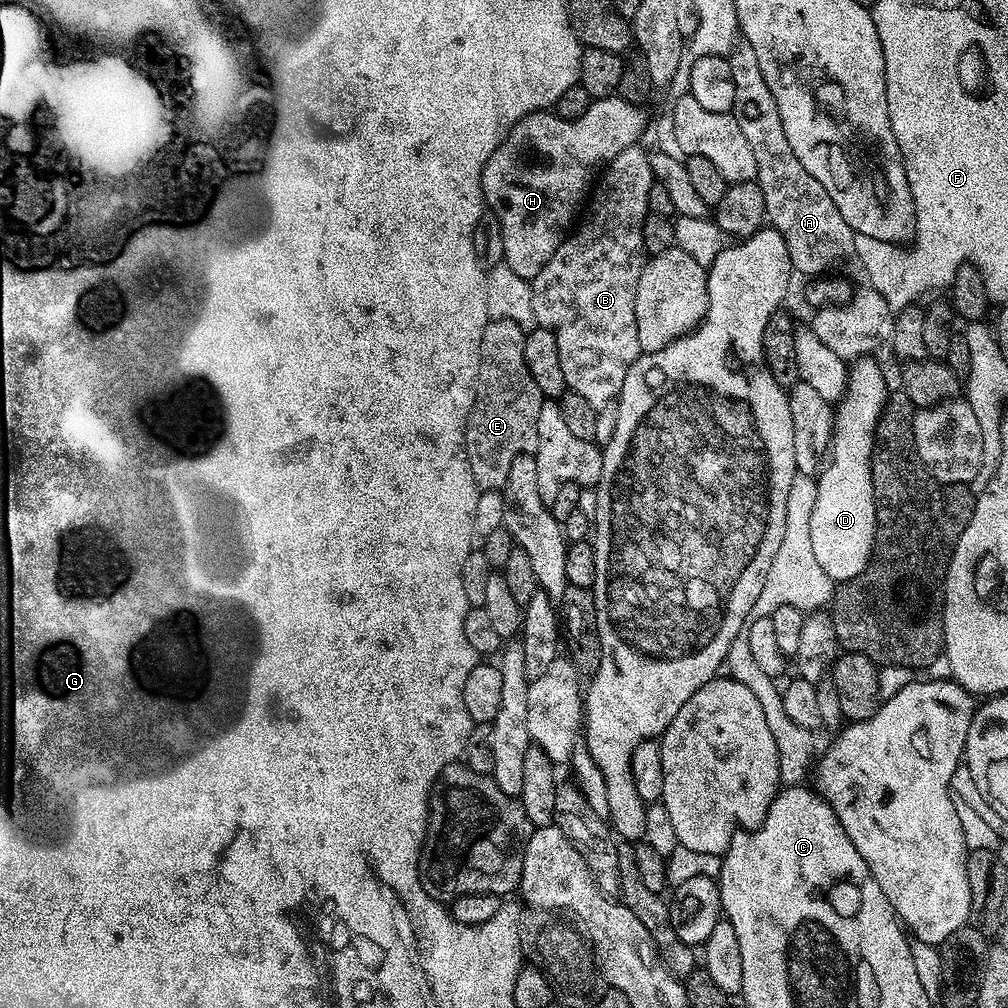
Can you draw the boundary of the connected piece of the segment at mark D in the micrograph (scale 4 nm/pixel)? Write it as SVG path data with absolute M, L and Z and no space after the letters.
M864 358L848 369L848 388L834 408L830 463L816 480L818 498L814 501L814 514L810 518L810 546L818 566L822 566L834 582L862 574L872 557L872 549L876 547L872 437L875 437L876 423L884 409L884 401L890 395L890 387L883 374L876 372L874 361Z

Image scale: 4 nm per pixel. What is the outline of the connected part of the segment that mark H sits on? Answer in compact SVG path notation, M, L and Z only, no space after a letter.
M619 94L593 99L590 110L586 110L582 118L573 120L564 120L548 110L533 110L511 128L500 148L490 154L480 181L487 207L496 211L495 219L502 230L503 263L508 264L515 274L530 282L540 273L542 266L546 266L554 250L558 250L558 246L573 227L577 219L576 211L579 210L580 203L581 208L585 203L597 173L614 158L618 158L622 150L641 143L640 135L648 124L648 116L644 111L641 105L626 102Z

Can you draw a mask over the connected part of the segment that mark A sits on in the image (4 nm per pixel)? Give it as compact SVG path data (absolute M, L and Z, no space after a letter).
M746 42L737 43L730 56L732 73L734 74L734 106L732 117L742 126L742 134L746 134L746 142L750 142L750 150L754 150L756 163L756 183L762 190L762 198L766 198L766 218L782 234L783 241L790 253L793 269L800 275L821 276L833 271L844 260L853 257L855 246L855 232L848 222L834 206L834 198L826 194L826 186L814 178L798 162L790 142L786 142L786 130L782 130L782 118L778 114L778 102L774 102L774 94L770 94L770 86L766 86L766 77L762 75L762 66L758 66L758 54L754 54L754 46Z

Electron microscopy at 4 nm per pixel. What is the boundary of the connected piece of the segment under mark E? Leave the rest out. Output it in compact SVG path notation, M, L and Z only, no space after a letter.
M489 319L482 334L480 347L480 377L476 383L476 404L472 407L472 416L468 419L466 450L470 470L477 484L484 490L503 490L508 485L510 468L522 454L535 453L538 446L538 410L542 410L545 396L538 390L538 382L526 366L525 329L514 321Z

